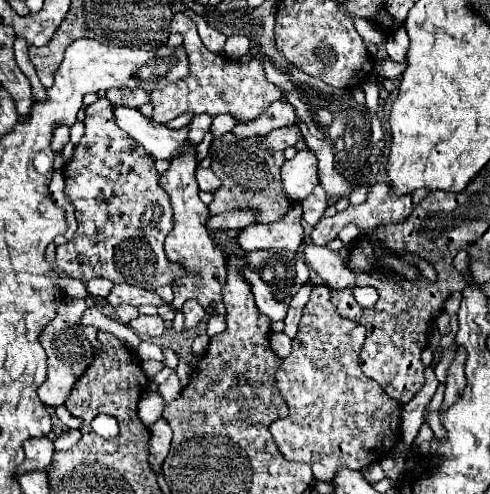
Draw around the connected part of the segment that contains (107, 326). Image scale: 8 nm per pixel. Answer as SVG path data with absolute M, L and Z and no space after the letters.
M87 307L87 311L81 315L81 325L93 325L93 327L99 327L103 331L109 331L109 333L115 333L115 335L123 335L125 337L125 343L133 345L133 349L137 349L137 345L141 343L139 335L135 335L135 331L131 331L127 325L115 321L115 319L109 319L105 317L97 307Z

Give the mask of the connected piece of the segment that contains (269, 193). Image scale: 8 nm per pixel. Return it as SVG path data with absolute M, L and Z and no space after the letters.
M225 133L223 137L215 137L209 145L211 169L223 185L213 193L213 203L209 205L209 213L225 213L233 209L249 209L255 217L255 223L275 223L285 217L285 213L295 205L283 193L281 167L287 161L283 151L263 149L259 143L259 135L251 135L245 139L235 137L235 133Z

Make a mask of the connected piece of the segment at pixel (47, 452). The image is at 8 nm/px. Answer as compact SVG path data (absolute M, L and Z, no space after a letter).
M39 437L39 439L27 439L23 443L25 449L25 459L19 465L19 475L27 471L37 471L37 469L47 469L51 463L51 457L55 453L53 441L49 437Z

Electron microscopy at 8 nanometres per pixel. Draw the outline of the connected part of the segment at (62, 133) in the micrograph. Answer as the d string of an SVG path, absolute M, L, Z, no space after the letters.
M57 125L53 129L53 139L51 139L51 149L61 151L69 143L69 125Z

